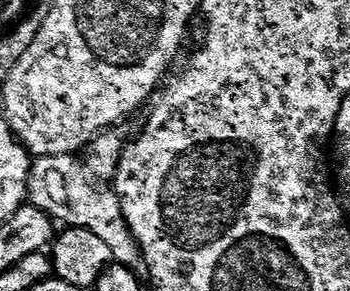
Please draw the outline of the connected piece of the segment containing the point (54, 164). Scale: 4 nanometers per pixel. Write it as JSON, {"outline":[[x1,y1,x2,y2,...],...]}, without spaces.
{"outline":[[75,154,35,158,31,162,27,187,29,206,45,213,59,224,62,222,63,226,88,229,108,246,119,266,135,266,134,263,139,262,140,252,123,215,121,203,90,181,91,176,85,164,81,164,78,159]]}

